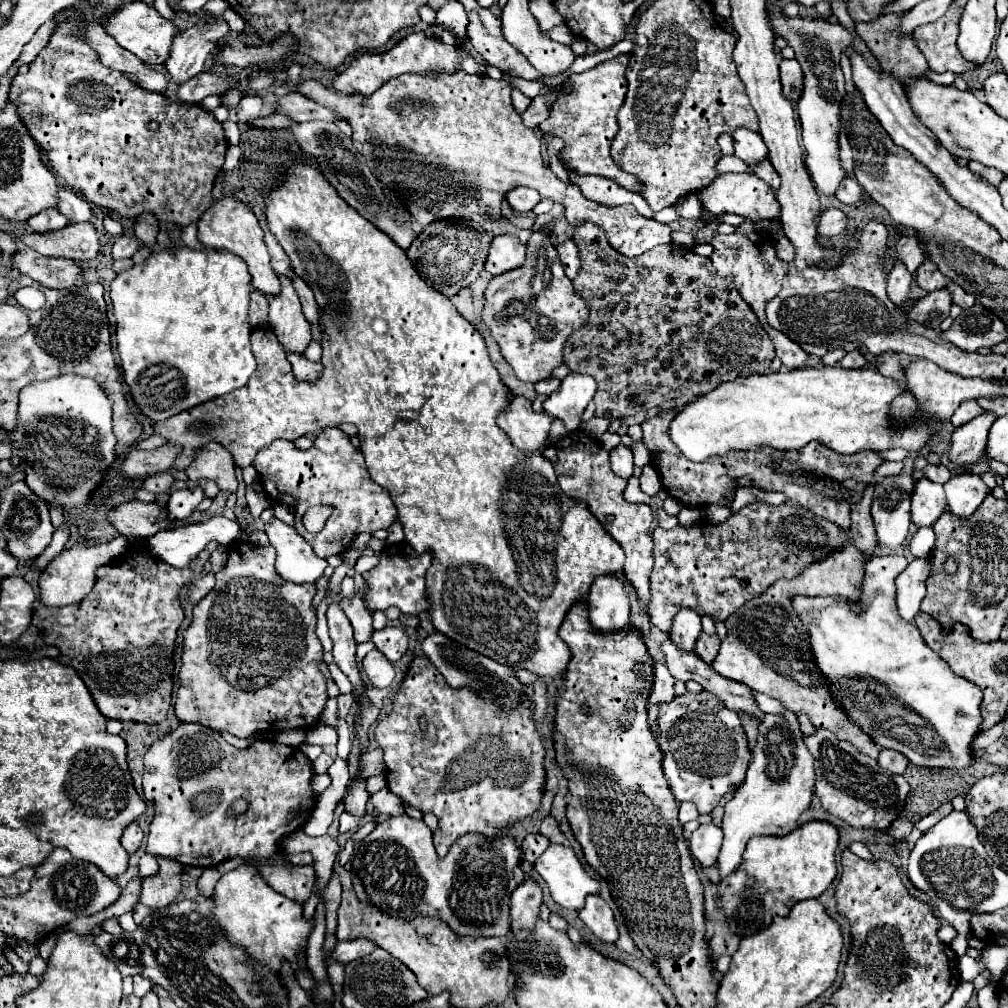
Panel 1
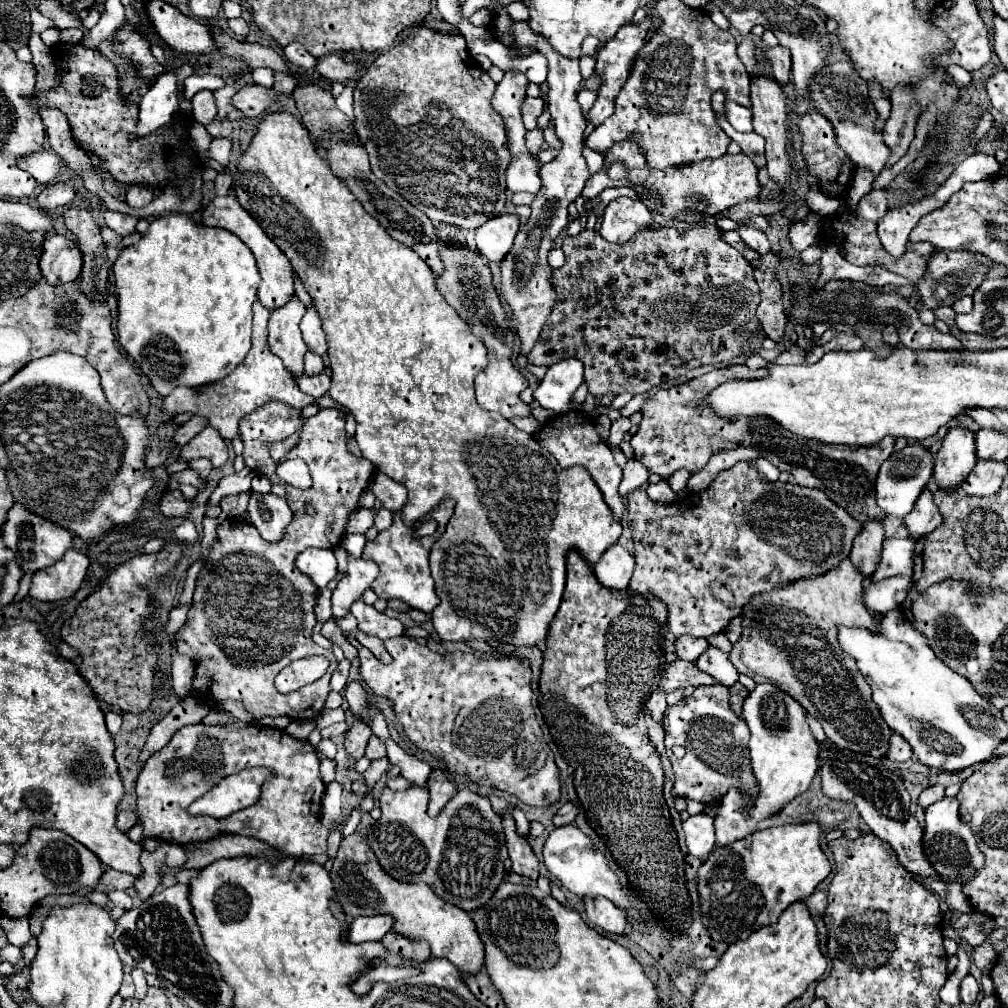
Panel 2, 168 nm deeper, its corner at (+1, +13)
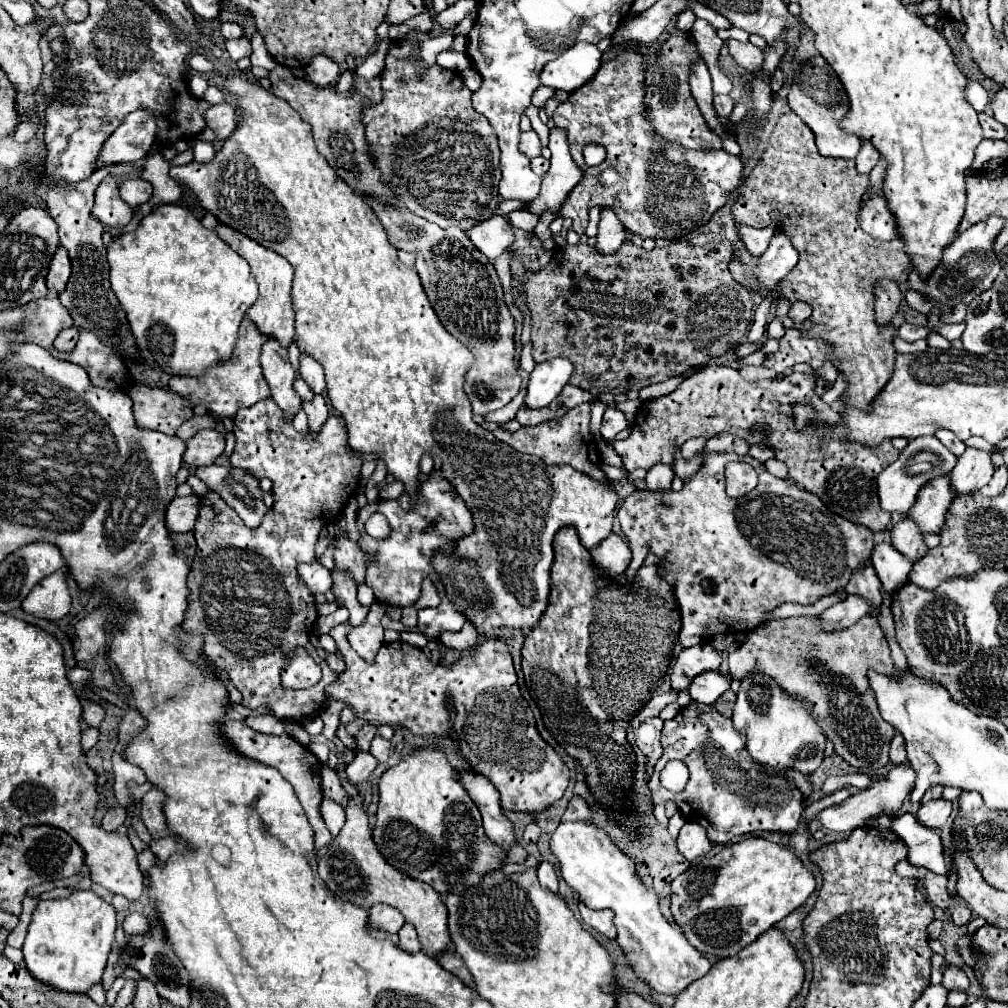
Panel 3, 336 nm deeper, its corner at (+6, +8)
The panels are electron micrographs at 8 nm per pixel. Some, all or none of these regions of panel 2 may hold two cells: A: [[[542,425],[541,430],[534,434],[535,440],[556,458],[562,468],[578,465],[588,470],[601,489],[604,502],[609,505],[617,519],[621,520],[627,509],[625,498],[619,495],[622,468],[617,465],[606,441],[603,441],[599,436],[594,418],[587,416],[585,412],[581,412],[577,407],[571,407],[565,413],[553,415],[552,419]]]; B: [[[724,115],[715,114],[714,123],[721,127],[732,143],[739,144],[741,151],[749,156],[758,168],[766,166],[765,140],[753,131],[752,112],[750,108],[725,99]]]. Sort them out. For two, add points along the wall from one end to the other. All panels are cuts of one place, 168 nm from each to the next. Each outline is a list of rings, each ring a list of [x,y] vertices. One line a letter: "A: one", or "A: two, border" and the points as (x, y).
A: one
B: two, border (725, 115), (725, 118), (738, 131), (752, 131)

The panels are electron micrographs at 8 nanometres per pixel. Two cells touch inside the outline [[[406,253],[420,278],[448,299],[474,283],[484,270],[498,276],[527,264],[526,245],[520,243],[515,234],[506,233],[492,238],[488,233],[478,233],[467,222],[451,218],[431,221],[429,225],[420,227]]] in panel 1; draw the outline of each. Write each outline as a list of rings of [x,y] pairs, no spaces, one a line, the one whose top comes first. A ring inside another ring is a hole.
[[[451,218],[438,219],[418,229],[416,239],[413,239],[406,253],[420,278],[429,287],[450,299],[480,277],[485,270],[490,244],[492,237],[488,233],[478,233],[467,222]]]
[[[506,233],[492,238],[490,252],[486,259],[486,272],[498,276],[523,268],[524,264],[527,264],[527,248],[520,243],[515,234]]]

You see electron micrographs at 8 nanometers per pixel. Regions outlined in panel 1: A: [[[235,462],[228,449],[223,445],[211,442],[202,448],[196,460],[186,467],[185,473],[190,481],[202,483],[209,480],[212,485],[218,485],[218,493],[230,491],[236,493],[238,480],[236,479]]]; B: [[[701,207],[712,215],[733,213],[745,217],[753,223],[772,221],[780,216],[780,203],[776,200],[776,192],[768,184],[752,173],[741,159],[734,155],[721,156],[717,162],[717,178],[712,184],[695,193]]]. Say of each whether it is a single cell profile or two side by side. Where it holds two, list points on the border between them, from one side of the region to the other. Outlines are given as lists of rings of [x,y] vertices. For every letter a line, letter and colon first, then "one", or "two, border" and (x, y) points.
A: one
B: two, border (749, 171), (739, 173), (725, 172), (717, 176)

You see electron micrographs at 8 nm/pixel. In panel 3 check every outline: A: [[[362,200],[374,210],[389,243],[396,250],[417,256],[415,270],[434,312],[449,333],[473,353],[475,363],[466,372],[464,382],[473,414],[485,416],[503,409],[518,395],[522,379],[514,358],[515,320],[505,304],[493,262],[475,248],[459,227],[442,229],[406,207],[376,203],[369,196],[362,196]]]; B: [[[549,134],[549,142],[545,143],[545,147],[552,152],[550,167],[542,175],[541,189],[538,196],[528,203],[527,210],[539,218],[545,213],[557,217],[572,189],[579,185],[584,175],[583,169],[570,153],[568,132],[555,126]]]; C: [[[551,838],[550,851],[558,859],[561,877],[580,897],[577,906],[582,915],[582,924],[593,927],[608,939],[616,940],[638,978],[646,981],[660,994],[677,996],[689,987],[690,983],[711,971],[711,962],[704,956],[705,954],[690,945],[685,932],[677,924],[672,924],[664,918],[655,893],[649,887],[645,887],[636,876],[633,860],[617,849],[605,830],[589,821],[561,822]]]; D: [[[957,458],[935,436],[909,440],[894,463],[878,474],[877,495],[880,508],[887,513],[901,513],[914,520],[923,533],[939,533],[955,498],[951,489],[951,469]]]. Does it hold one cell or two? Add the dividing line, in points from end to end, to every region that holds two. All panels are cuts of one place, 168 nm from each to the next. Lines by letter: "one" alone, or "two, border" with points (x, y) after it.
A: one
B: one
C: two, border (579, 902), (589, 907), (606, 907), (613, 913), (615, 939)
D: two, border (950, 472), (944, 472), (929, 480), (917, 492), (914, 502), (906, 513), (907, 515)

